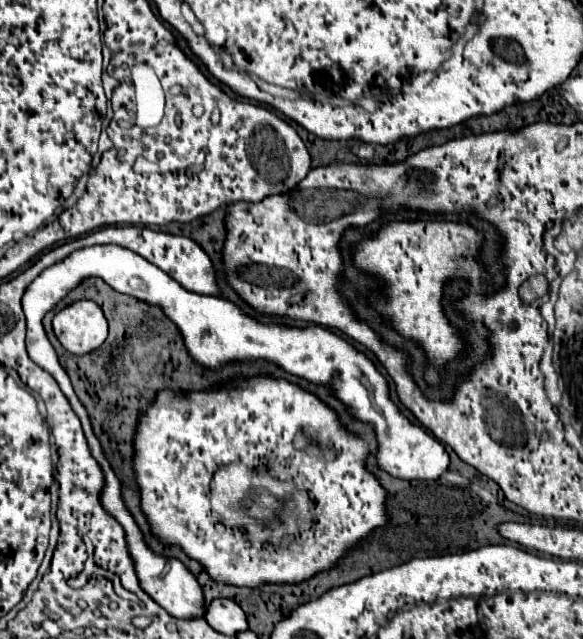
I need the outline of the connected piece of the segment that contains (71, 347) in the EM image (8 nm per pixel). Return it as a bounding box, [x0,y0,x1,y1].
[52,299,108,355]

